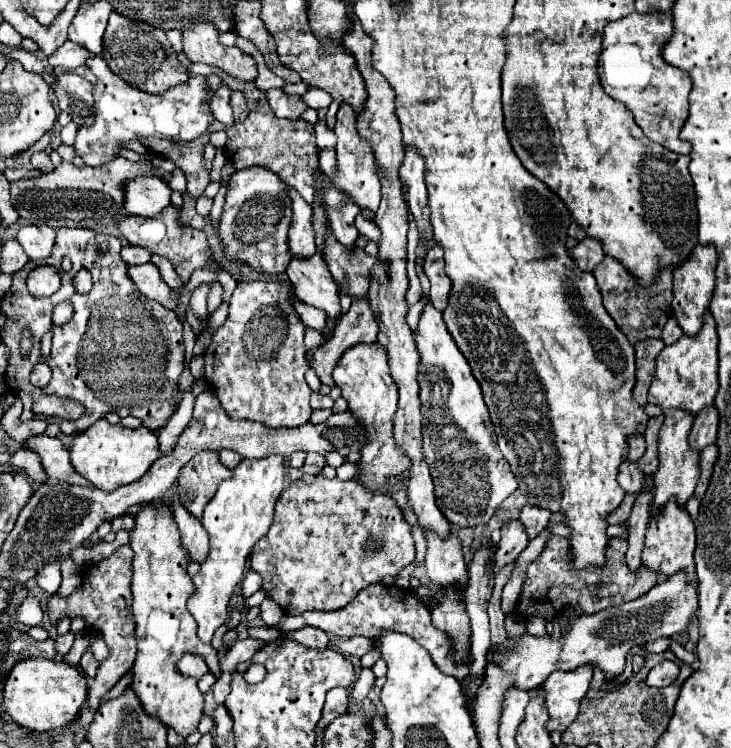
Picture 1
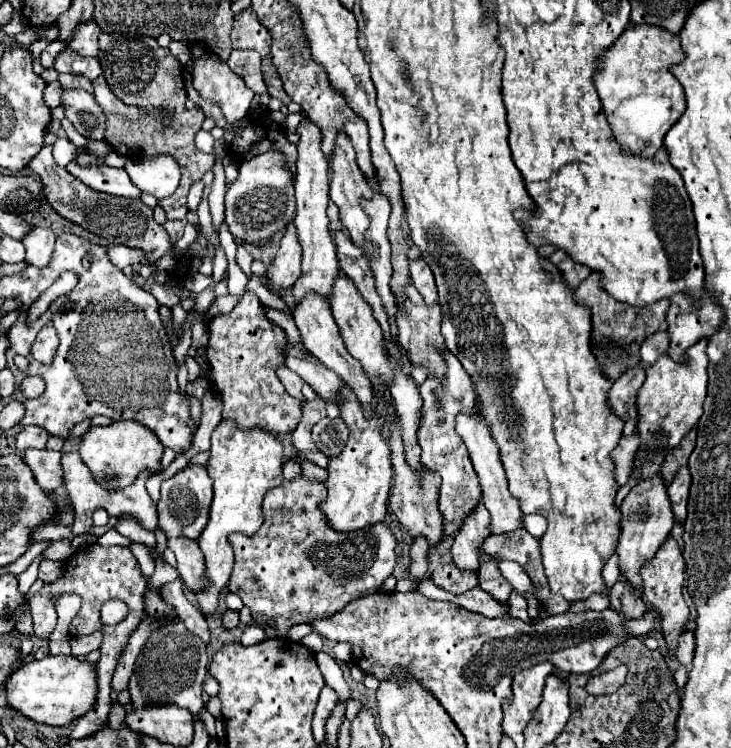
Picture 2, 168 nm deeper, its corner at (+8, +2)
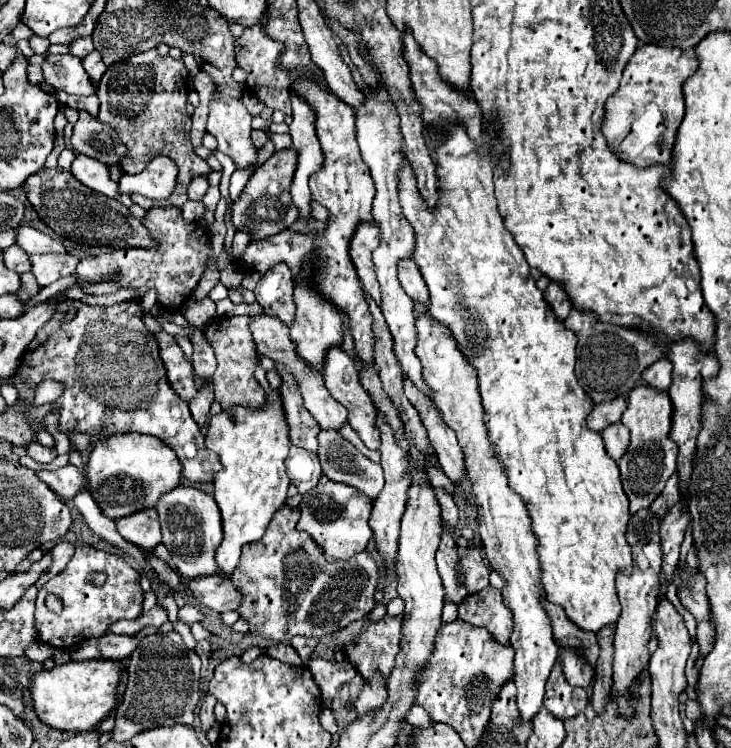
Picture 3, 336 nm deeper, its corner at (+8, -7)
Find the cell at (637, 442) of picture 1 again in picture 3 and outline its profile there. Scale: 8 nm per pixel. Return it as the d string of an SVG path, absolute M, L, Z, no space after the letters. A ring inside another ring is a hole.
M615 398L615 400L611 400L611 402L595 404L593 410L591 410L591 414L587 416L587 428L599 432L599 430L603 430L603 428L609 426L609 424L619 422L625 408L627 408L625 398Z

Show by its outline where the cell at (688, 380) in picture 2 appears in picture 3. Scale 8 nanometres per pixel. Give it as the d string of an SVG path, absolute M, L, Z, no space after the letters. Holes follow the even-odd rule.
M637 386L627 396L627 410L621 422L631 430L631 444L623 458L617 462L621 470L623 490L631 504L631 514L649 508L661 494L669 476L677 470L677 444L669 438L671 430L671 400L667 392L657 392L649 386Z

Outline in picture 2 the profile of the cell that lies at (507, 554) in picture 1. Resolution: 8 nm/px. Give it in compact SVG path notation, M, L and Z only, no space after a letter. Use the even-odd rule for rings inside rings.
M489 557L489 561L481 563L479 569L479 587L493 595L497 601L507 601L513 587L499 571L499 557Z

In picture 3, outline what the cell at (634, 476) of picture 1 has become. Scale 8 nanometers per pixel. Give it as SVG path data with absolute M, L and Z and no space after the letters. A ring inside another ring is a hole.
M615 422L615 426L607 426L599 434L603 438L607 454L613 460L619 460L625 454L627 446L629 446L629 430L621 422Z

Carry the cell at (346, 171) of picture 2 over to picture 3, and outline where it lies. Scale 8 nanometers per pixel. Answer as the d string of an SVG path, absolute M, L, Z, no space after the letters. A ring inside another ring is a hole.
M363 222L353 240L351 240L351 260L357 268L357 276L363 282L363 290L377 302L381 304L381 290L375 274L375 264L371 260L371 252L379 246L379 228L375 222Z

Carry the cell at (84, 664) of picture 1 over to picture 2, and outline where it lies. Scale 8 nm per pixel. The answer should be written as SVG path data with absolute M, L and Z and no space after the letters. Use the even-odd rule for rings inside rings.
M93 633L93 635L87 635L87 637L73 637L71 639L71 655L77 657L77 659L85 659L87 653L99 649L101 645L101 635L99 633Z

